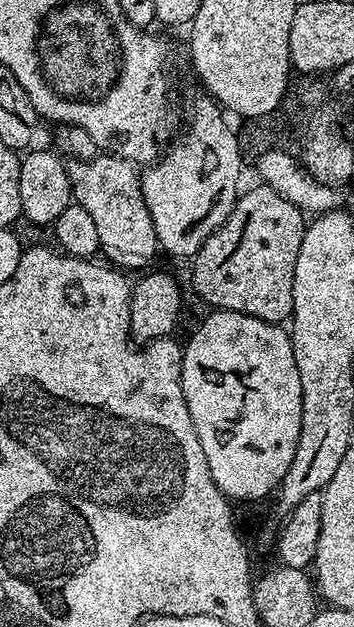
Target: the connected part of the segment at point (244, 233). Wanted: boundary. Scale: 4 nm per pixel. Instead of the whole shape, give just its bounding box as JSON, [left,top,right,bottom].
[191,184,307,324]

